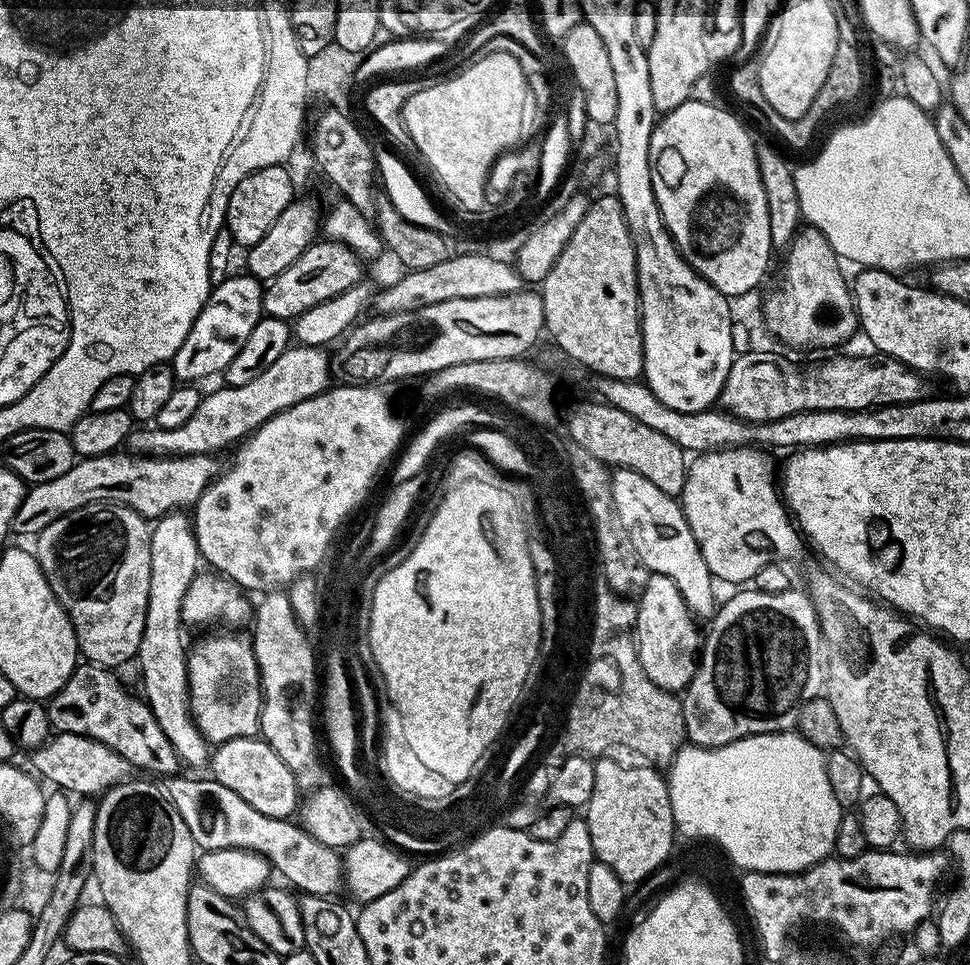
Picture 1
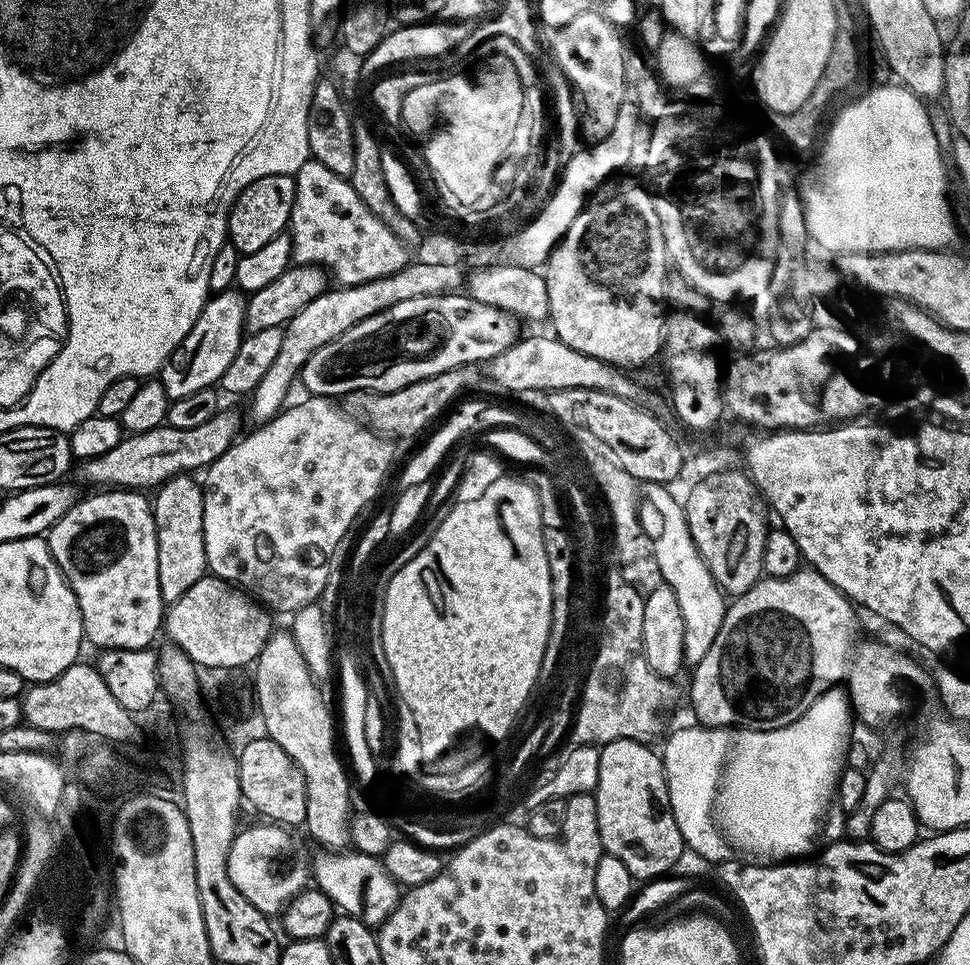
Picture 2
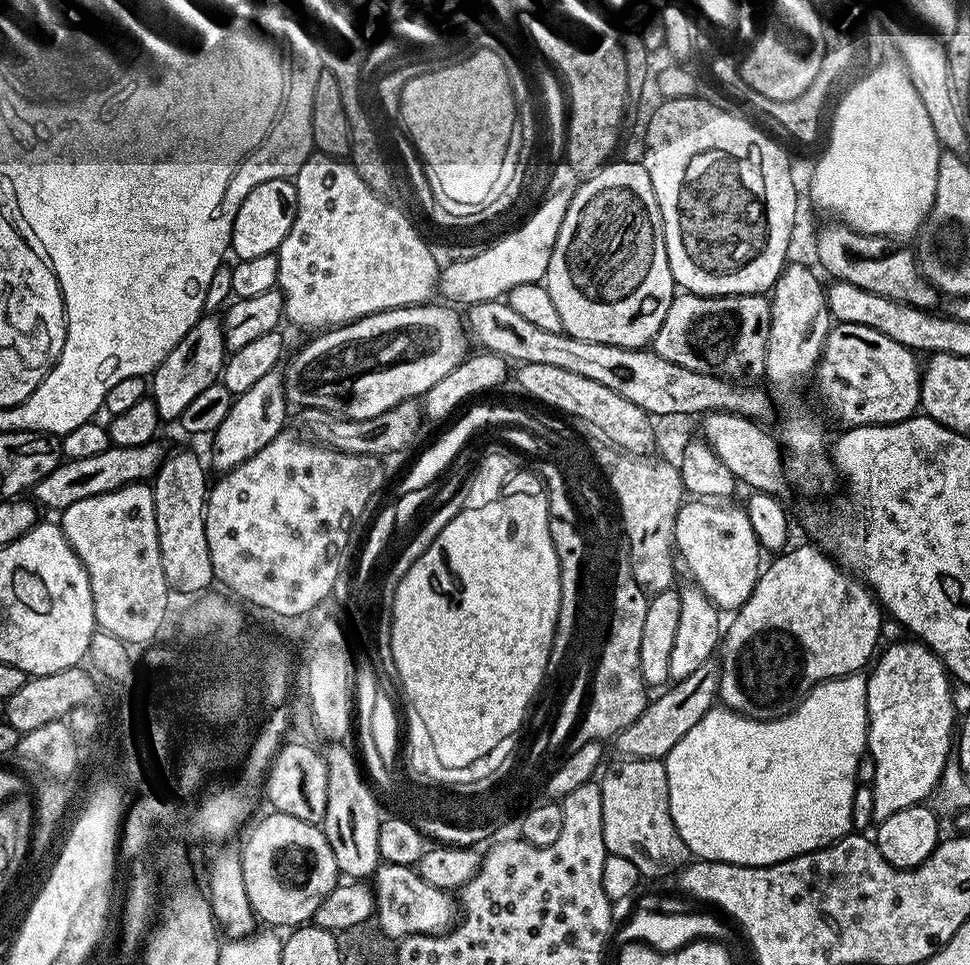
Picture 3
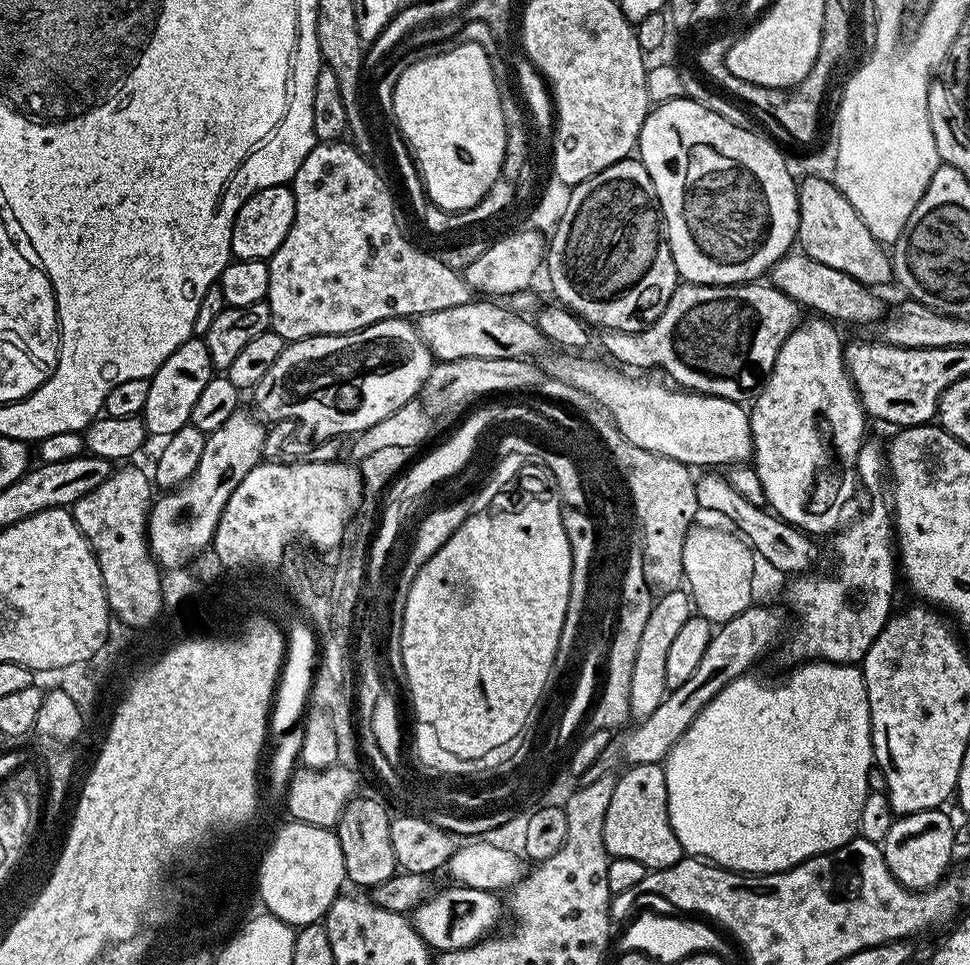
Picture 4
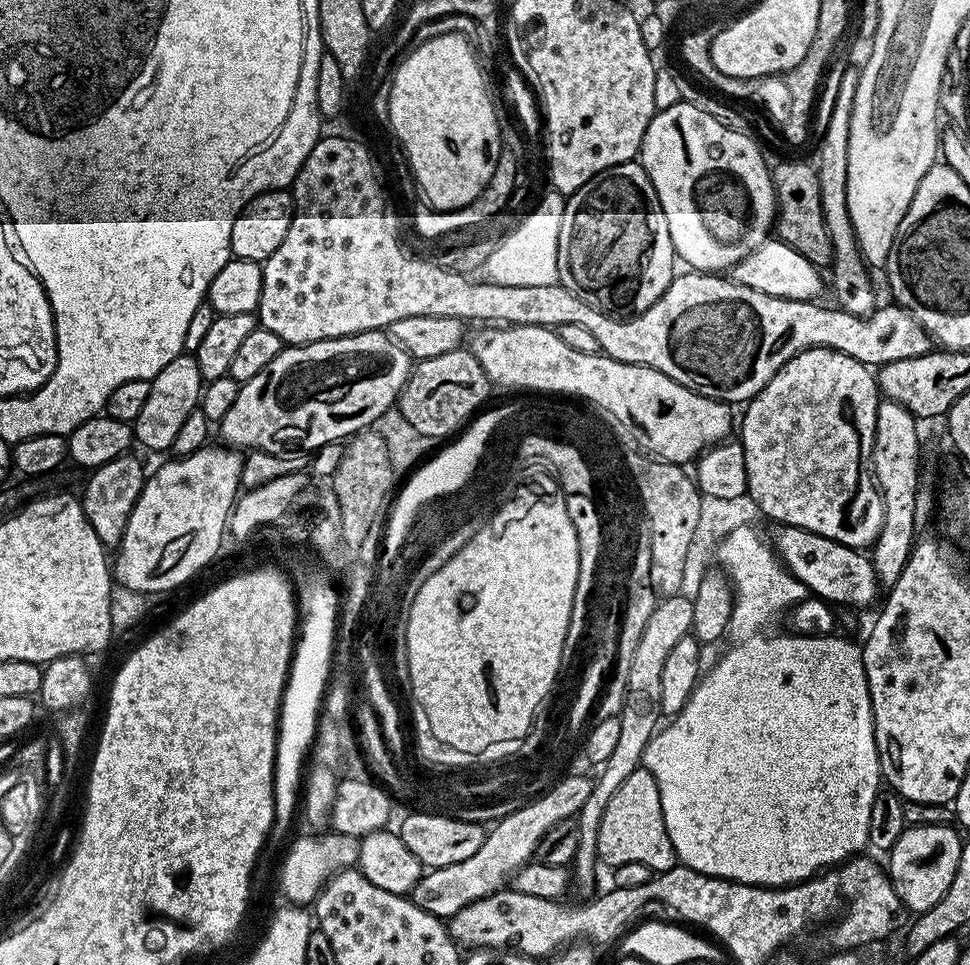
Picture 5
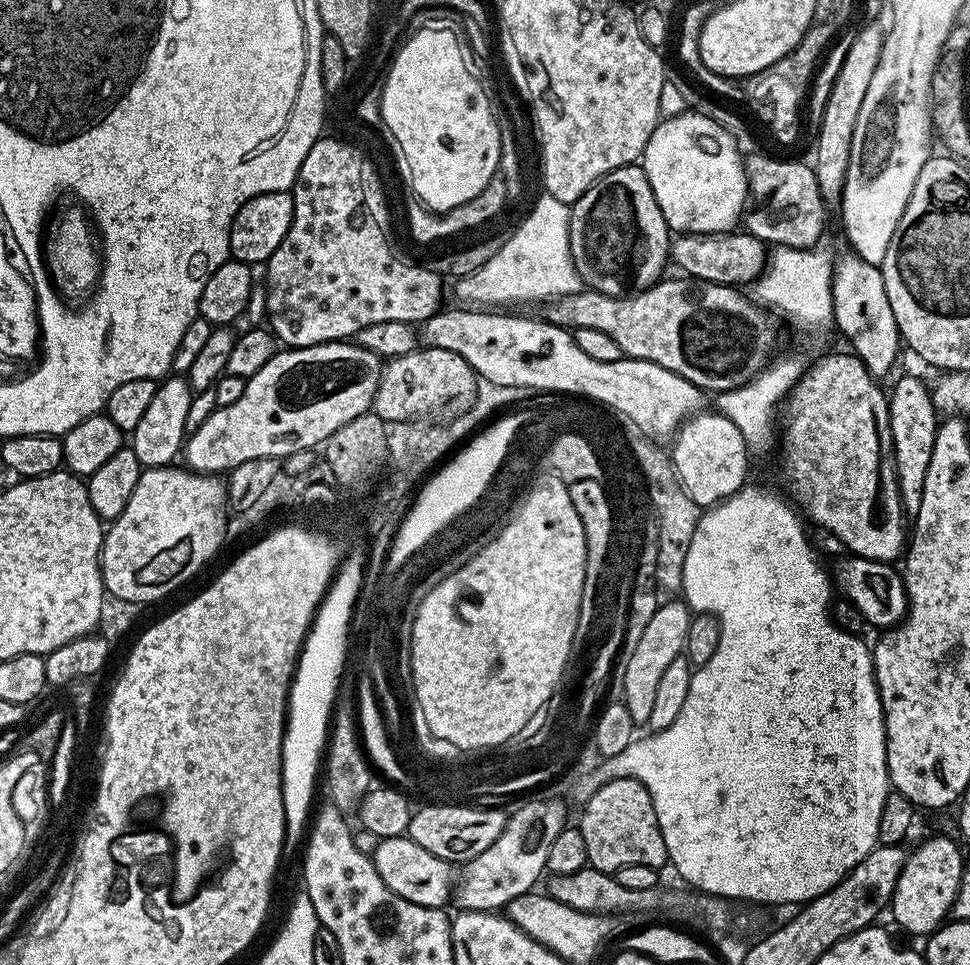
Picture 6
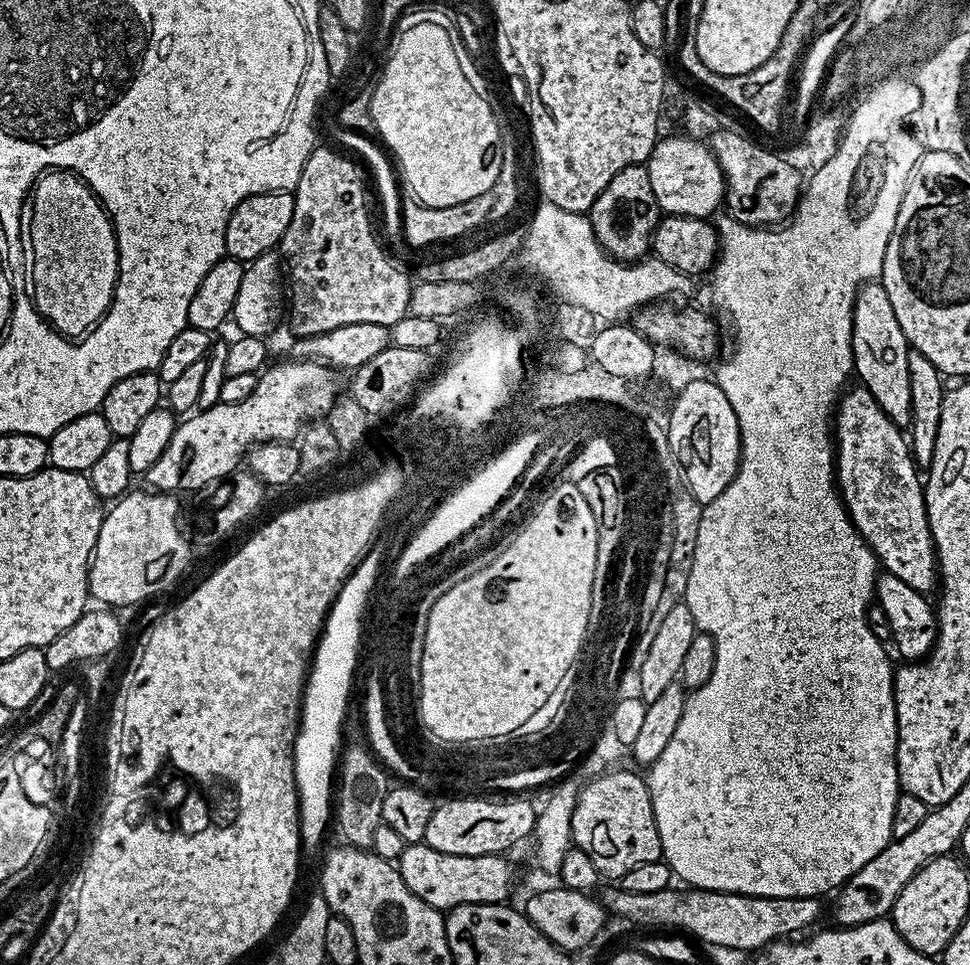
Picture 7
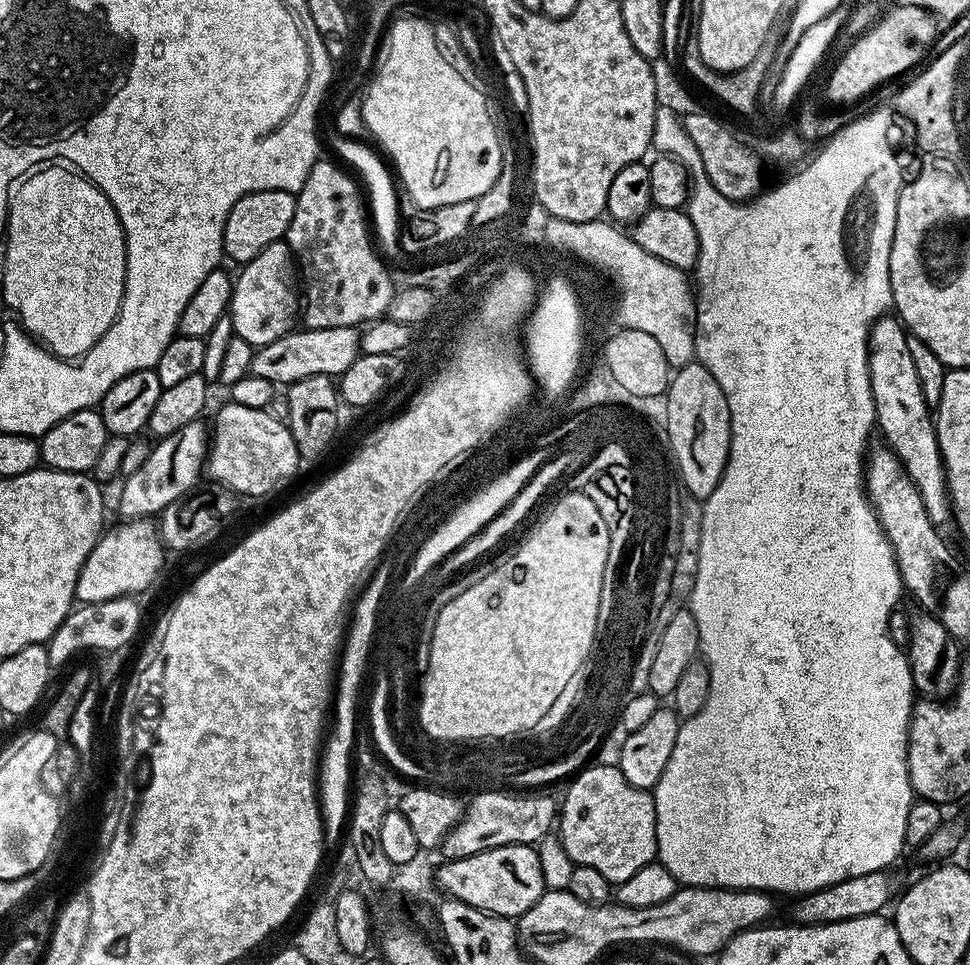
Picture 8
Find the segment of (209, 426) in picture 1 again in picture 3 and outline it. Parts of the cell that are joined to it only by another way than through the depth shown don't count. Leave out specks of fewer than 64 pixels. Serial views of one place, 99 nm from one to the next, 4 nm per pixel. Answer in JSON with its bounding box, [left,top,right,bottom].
[31,442,166,510]

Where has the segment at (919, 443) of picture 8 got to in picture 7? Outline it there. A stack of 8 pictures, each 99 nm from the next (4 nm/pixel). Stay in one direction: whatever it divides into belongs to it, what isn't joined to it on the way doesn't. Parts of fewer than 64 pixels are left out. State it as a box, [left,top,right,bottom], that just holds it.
[852,282,912,426]

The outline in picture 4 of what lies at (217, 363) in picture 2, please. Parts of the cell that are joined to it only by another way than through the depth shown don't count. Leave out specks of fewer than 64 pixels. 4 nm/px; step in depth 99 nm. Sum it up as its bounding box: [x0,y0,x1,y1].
[142,338,214,438]

